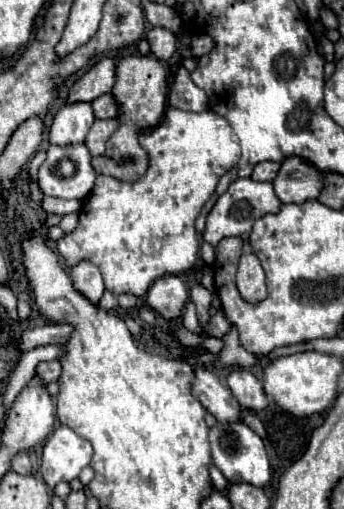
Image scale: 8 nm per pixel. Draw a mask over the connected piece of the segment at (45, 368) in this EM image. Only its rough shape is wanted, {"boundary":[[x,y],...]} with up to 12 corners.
{"boundary":[[41,362],[37,374],[45,384],[61,374],[61,362]]}

